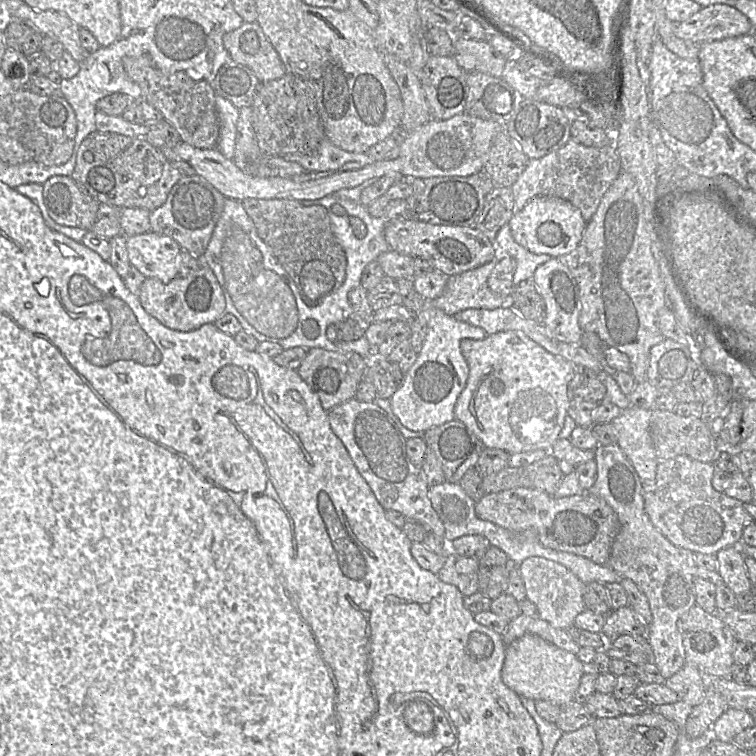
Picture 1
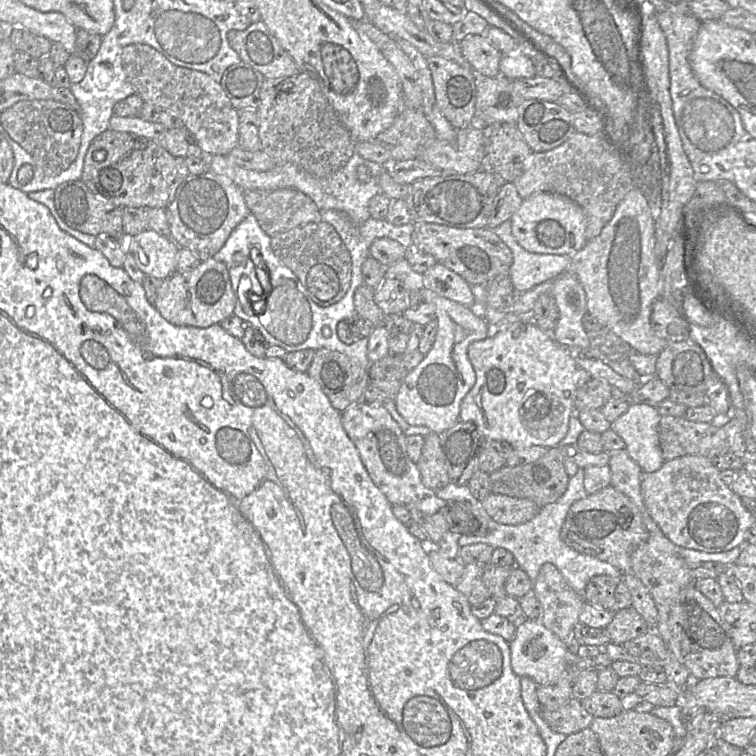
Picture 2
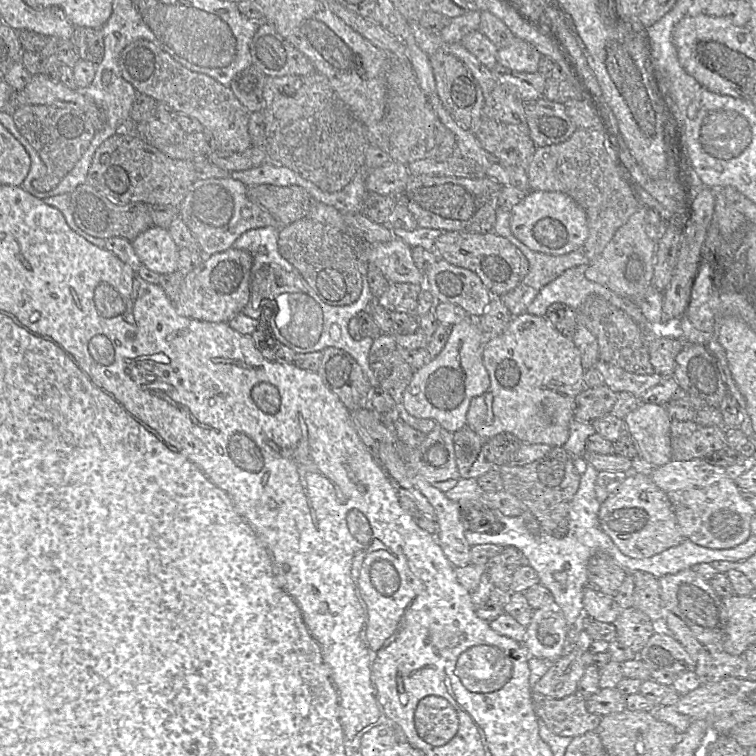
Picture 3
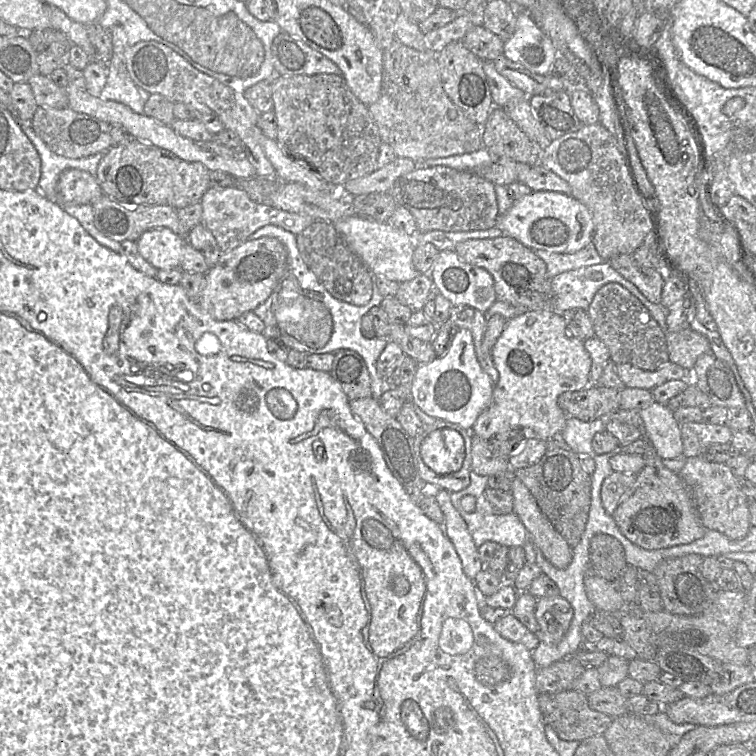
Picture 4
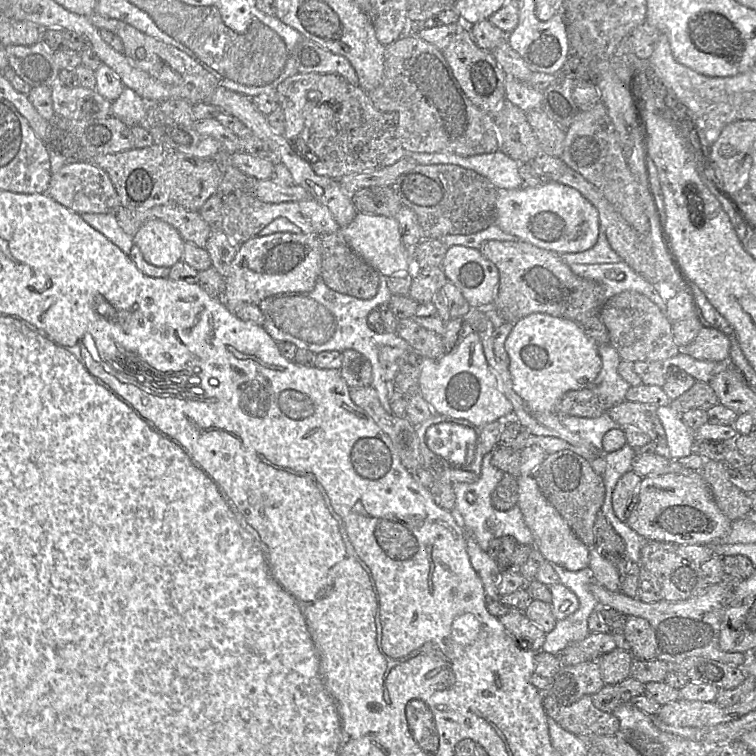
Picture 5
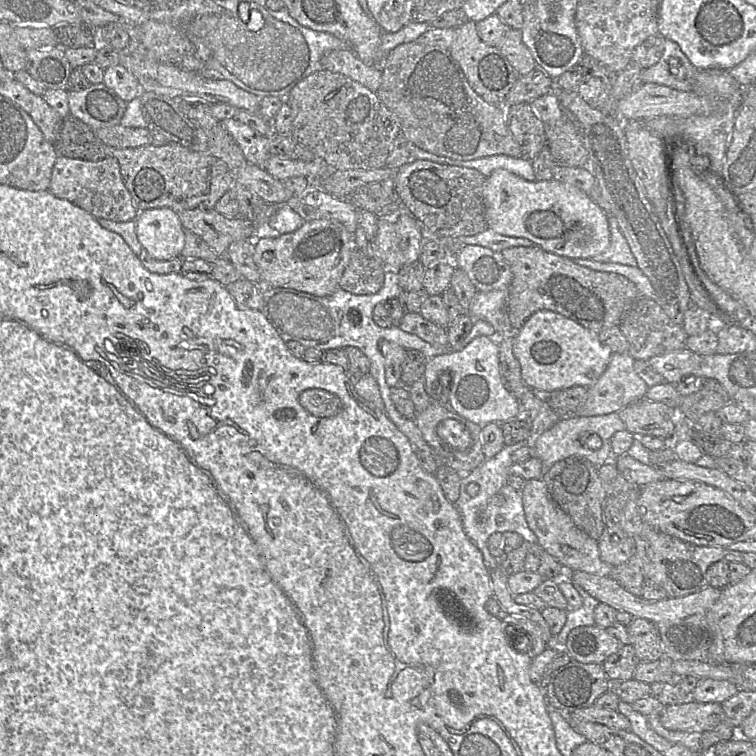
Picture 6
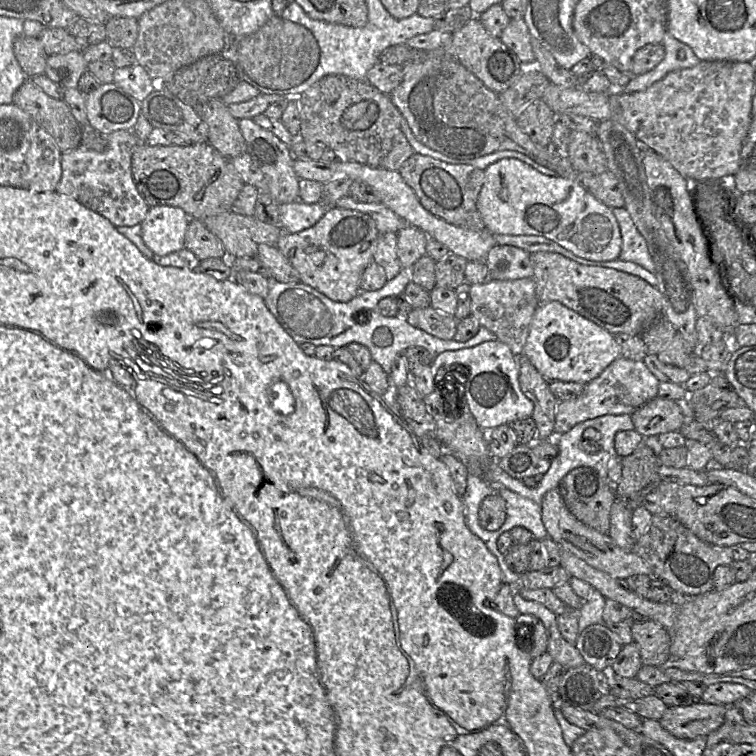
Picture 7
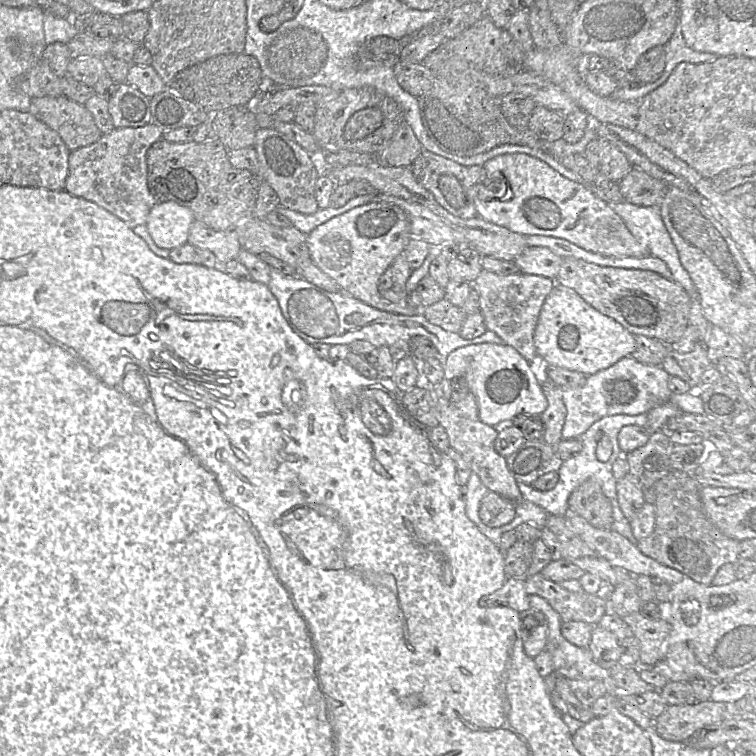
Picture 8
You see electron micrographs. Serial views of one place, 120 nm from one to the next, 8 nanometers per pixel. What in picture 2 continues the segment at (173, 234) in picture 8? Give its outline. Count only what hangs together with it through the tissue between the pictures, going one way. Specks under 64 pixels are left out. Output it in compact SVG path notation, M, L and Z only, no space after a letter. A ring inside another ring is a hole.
M147 229L141 233L127 238L127 253L131 253L136 261L137 266L145 275L159 279L167 279L176 272L178 263L178 245L170 238Z

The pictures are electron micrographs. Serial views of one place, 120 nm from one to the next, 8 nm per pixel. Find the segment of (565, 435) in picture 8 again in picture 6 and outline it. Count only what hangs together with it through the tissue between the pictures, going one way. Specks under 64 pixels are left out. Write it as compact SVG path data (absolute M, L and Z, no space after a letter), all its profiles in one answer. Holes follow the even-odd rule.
M613 353L607 368L600 378L587 388L585 403L573 415L566 416L599 416L619 412L626 406L645 398L648 385L634 371L635 359L628 353Z

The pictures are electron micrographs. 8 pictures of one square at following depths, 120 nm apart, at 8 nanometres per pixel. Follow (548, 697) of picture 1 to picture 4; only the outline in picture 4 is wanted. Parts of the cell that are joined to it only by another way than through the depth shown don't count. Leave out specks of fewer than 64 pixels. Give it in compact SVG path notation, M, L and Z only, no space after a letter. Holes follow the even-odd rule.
M563 597L538 599L535 617L539 624L537 636L540 642L558 643L567 632L573 618L573 608Z

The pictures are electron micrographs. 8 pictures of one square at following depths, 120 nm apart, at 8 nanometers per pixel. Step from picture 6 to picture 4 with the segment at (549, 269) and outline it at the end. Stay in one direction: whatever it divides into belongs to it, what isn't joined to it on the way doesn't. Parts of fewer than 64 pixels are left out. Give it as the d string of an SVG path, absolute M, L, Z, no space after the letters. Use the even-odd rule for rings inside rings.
M496 237L486 239L470 239L459 242L454 251L460 259L468 264L481 267L487 270L494 279L497 300L504 301L513 306L525 306L528 311L551 311L552 292L550 287L551 279L547 277L545 262L539 258L532 249L524 246L512 237Z

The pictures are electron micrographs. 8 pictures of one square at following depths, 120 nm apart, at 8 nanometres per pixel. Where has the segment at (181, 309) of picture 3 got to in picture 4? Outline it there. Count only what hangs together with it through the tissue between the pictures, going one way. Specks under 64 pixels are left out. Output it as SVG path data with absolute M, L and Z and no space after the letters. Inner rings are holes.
M272 237L248 240L231 251L223 252L218 262L208 269L198 304L215 320L236 320L243 313L253 311L274 292L287 275L288 265L288 251L280 240Z

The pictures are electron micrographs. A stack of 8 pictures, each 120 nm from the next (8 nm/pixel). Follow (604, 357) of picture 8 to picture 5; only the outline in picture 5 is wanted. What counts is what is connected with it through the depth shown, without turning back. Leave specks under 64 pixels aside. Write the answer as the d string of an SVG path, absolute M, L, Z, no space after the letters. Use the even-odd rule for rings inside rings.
M533 313L520 319L513 324L505 341L514 391L533 411L557 412L557 404L564 393L570 390L590 388L598 376L602 367L598 346L573 320L543 313Z

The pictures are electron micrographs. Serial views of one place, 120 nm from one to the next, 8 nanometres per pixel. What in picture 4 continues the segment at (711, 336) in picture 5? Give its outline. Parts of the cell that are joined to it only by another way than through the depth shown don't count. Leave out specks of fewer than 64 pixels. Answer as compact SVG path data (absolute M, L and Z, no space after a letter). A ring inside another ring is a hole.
M690 328L666 331L666 343L669 361L688 370L692 370L701 354L710 352L708 339Z

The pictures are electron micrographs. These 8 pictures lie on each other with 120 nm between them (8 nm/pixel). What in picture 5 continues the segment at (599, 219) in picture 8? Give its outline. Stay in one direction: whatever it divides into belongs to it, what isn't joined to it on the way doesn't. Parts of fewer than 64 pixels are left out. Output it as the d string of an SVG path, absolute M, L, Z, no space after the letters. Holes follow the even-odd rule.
M543 181L531 188L498 190L494 224L521 241L557 254L592 248L600 231L596 207L576 189L556 181Z

